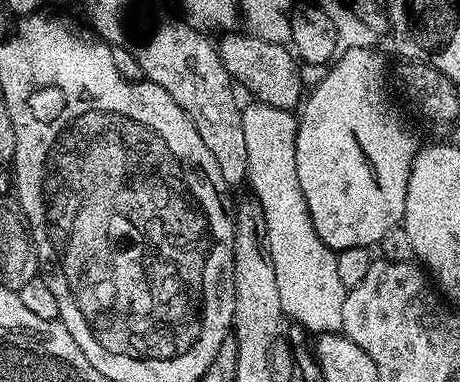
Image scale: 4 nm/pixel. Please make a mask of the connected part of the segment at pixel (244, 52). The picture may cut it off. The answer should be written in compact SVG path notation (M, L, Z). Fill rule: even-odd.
M224 32L219 35L221 38L220 42L218 41L218 49L222 64L233 83L240 85L241 82L252 93L251 97L255 101L265 102L274 108L295 111L305 97L306 86L304 90L304 82L300 79L301 67L293 51L287 45L255 38L247 32L232 33L236 32Z

